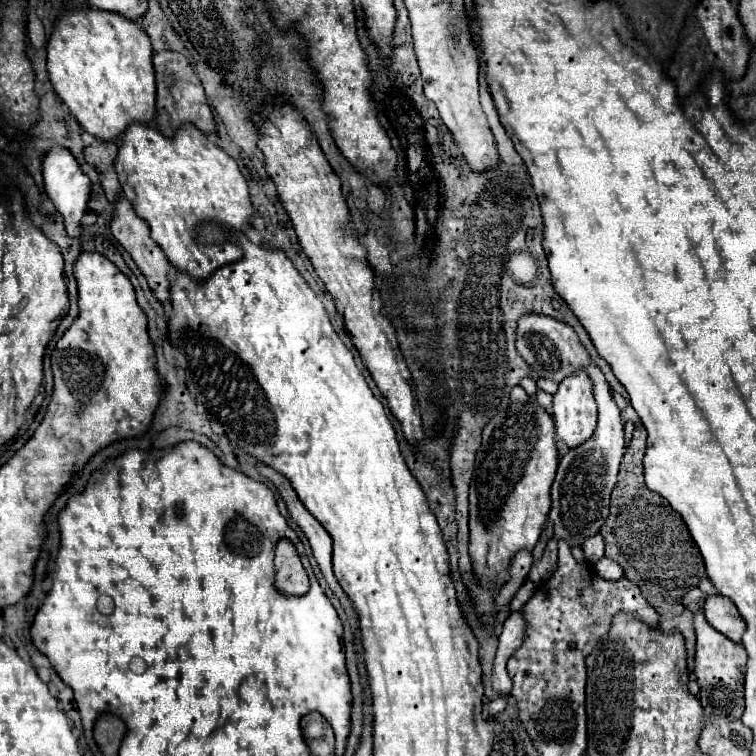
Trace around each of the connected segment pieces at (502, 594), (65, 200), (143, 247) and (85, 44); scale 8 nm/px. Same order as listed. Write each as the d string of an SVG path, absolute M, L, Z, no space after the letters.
M527 549L520 550L513 558L509 573L510 580L505 584L505 588L501 589L495 600L495 611L501 610L508 605L513 595L518 591L518 587L524 583L524 579L528 575L533 564L532 552Z
M53 147L45 161L43 161L43 177L45 177L45 191L49 195L49 199L55 203L57 211L63 215L65 219L65 227L67 227L67 233L71 237L79 237L81 235L81 229L79 229L79 221L87 209L87 201L89 201L89 177L79 169L75 157L63 149L63 147Z
M119 197L117 199L117 205L115 205L115 217L113 217L113 223L111 223L111 233L113 237L125 247L125 251L131 255L131 259L137 263L139 271L145 275L145 279L149 281L149 287L153 291L153 295L161 301L161 303L167 303L169 301L169 275L171 275L171 263L167 261L165 253L153 243L151 235L149 235L149 225L135 215L133 211L133 205L125 199L125 197Z
M85 9L59 19L47 43L47 69L55 93L69 107L79 125L99 141L121 145L121 137L129 125L151 125L155 121L155 71L151 55L151 41L137 23L107 11Z

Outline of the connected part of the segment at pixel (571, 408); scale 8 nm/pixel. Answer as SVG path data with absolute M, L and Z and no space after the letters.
M579 371L561 381L559 391L553 395L553 417L557 437L569 447L585 443L597 425L597 405L589 377Z

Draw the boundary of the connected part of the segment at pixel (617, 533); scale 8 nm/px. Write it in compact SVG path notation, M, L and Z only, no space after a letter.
M635 429L623 455L619 479L611 493L611 513L601 527L601 535L605 539L605 555L625 571L629 581L641 585L641 593L649 605L653 605L661 617L675 617L685 609L683 603L667 603L667 599L659 599L655 591L659 591L659 587L687 591L687 587L697 587L699 581L707 577L707 573L699 547L689 535L681 515L675 515L671 505L659 493L647 489L643 481L645 445L647 431Z

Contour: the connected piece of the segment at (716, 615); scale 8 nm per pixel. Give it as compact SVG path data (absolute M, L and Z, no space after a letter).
M709 595L705 599L703 613L705 613L705 619L709 621L709 625L713 629L723 633L731 641L741 643L741 637L743 637L747 625L745 625L743 617L739 615L739 611L731 599L727 599L723 595Z

